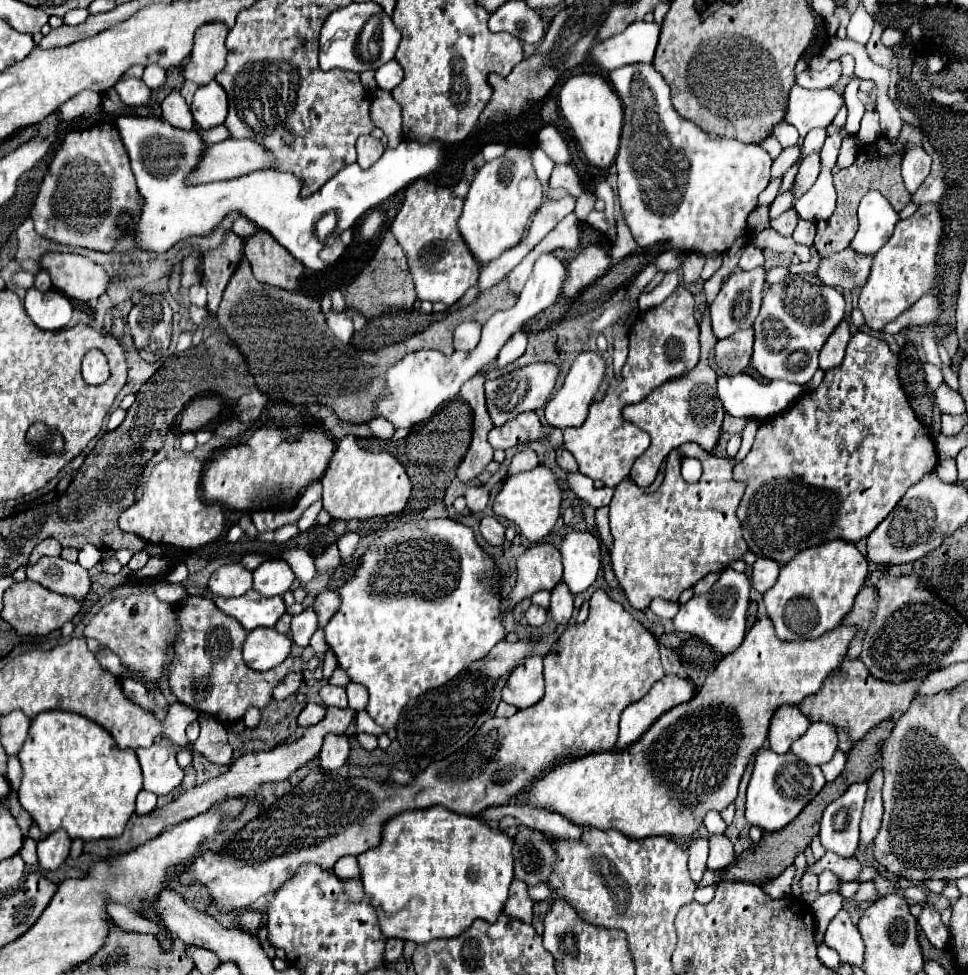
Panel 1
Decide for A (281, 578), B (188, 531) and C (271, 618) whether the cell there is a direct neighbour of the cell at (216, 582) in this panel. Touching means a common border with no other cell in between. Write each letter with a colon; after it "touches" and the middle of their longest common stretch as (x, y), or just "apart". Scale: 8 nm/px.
A: touches (252, 579)
B: apart
C: touches (233, 596)

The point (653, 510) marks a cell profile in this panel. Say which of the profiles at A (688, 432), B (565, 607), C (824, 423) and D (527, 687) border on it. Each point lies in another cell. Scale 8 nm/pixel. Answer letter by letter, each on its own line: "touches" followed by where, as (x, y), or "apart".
A: touches (684, 443)
B: apart
C: touches (739, 506)
D: apart

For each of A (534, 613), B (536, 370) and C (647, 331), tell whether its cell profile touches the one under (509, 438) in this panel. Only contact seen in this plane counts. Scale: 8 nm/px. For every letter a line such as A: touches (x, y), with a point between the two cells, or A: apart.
A: apart
B: touches (514, 417)
C: touches (562, 436)

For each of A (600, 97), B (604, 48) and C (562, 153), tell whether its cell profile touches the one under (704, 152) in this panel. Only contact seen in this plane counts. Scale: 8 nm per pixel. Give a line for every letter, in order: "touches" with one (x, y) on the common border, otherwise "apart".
A: touches (623, 114)
B: touches (628, 64)
C: apart

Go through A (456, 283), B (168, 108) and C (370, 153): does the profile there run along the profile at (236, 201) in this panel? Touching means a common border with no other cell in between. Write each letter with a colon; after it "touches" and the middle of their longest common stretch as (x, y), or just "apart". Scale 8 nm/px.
A: touches (414, 181)
B: touches (176, 127)
C: touches (373, 164)

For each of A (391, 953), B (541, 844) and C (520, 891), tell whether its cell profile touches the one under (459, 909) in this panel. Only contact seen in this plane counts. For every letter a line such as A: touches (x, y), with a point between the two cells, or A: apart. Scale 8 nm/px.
A: touches (396, 937)
B: touches (512, 857)
C: touches (508, 894)

